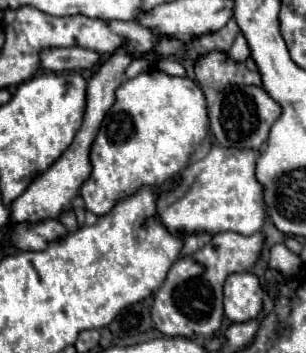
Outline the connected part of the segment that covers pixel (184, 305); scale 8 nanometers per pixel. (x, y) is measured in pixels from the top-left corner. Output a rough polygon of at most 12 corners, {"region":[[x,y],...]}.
{"region":[[219,232],[155,294],[165,336],[213,336],[225,278],[251,270],[263,232]]}

